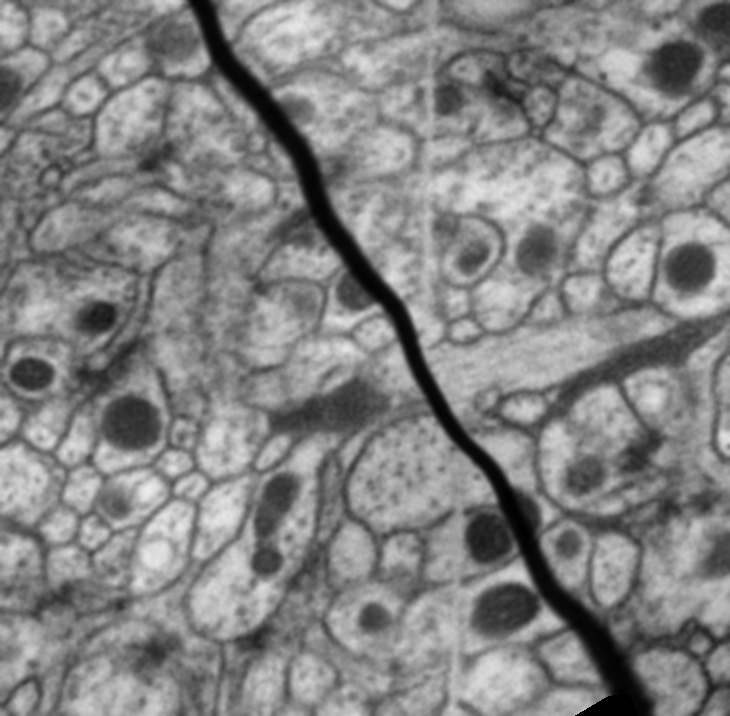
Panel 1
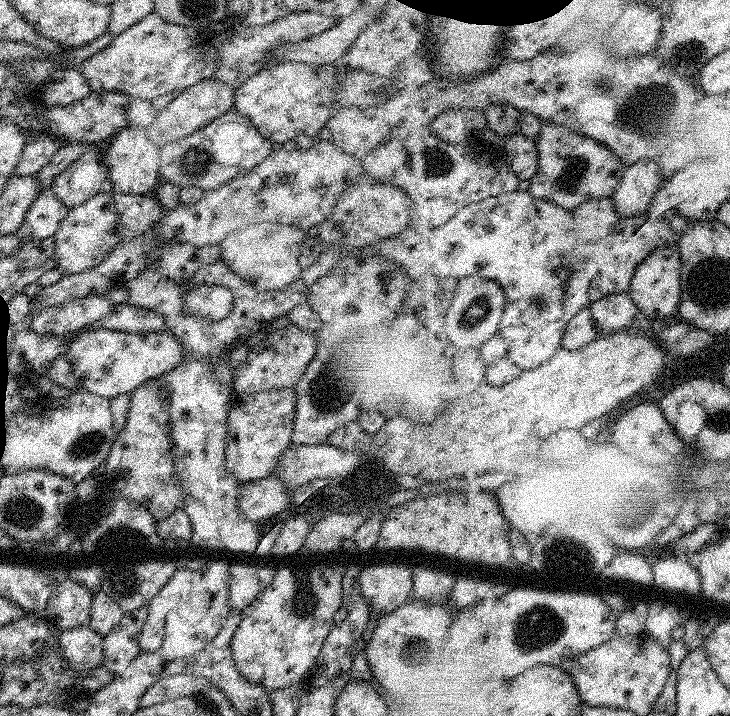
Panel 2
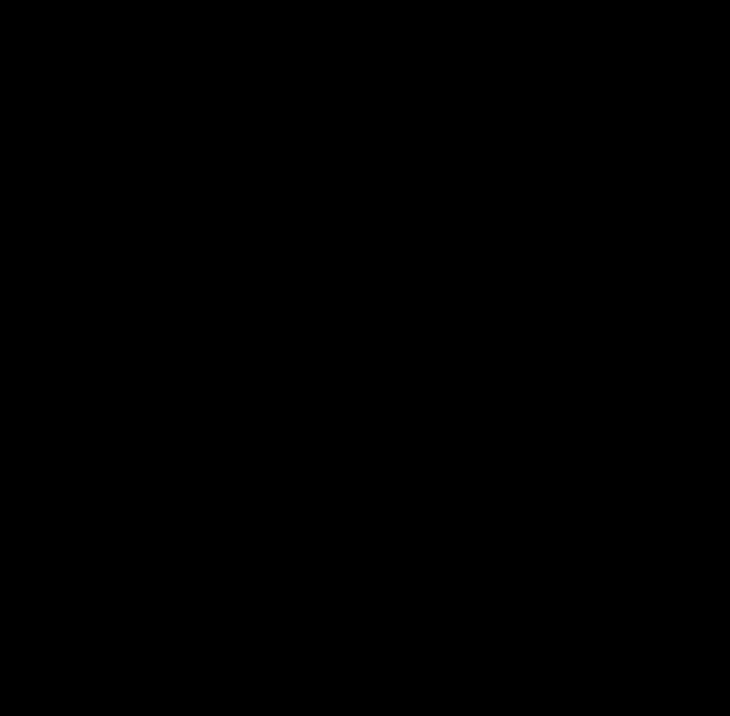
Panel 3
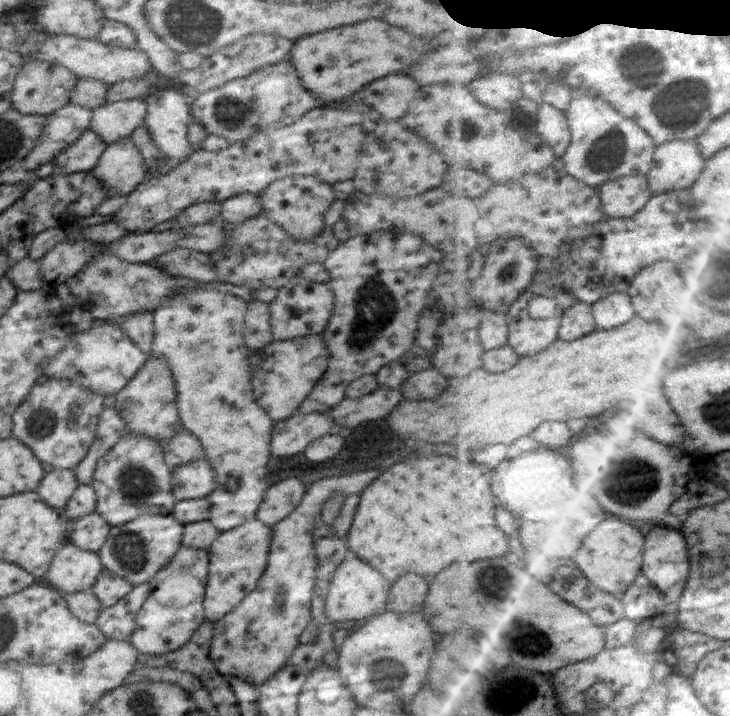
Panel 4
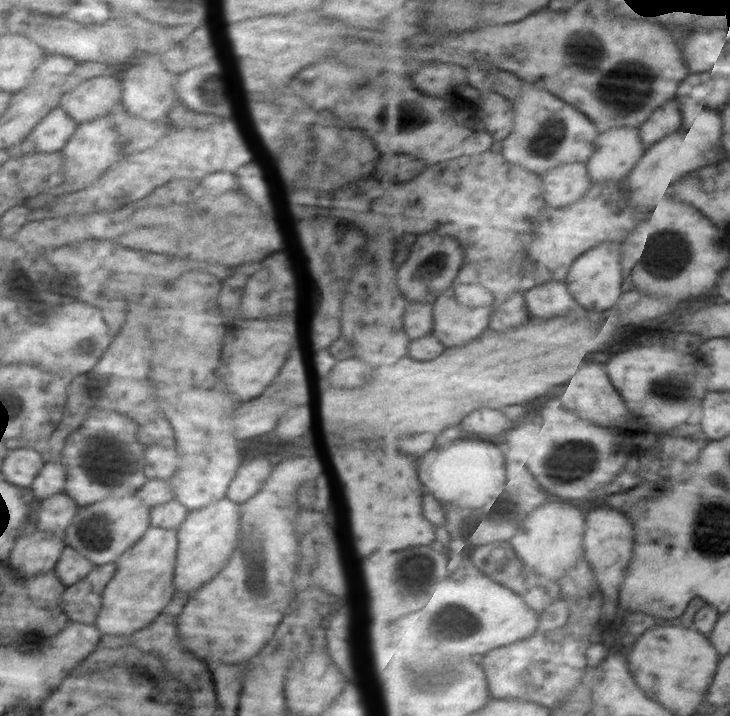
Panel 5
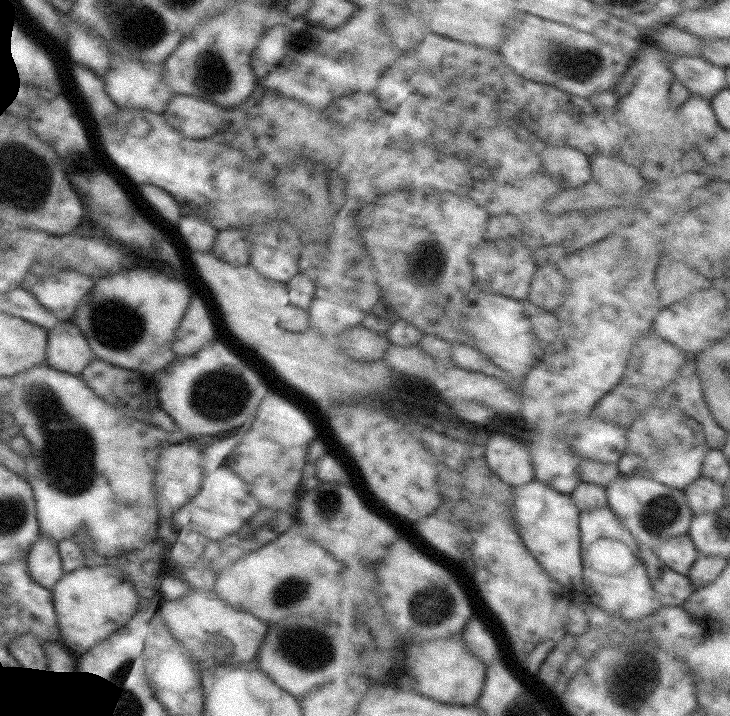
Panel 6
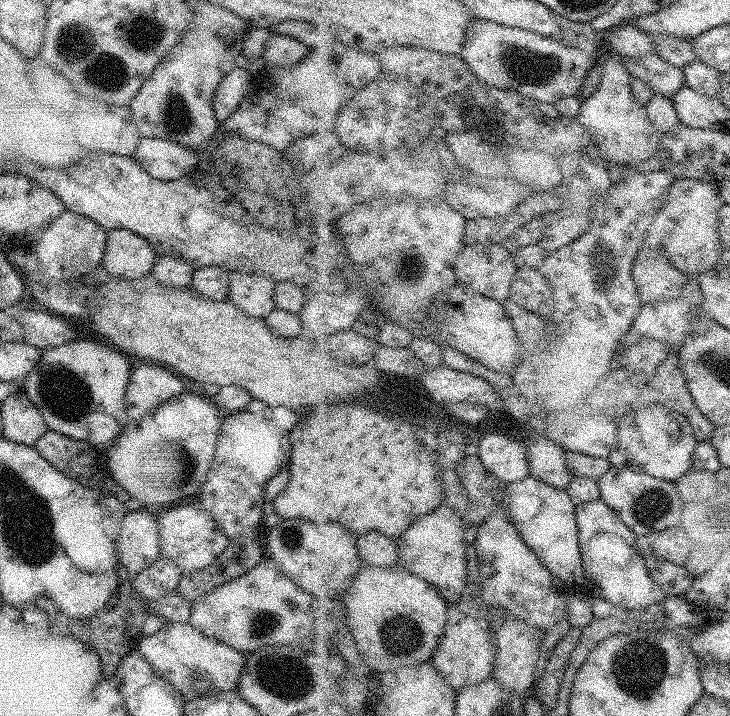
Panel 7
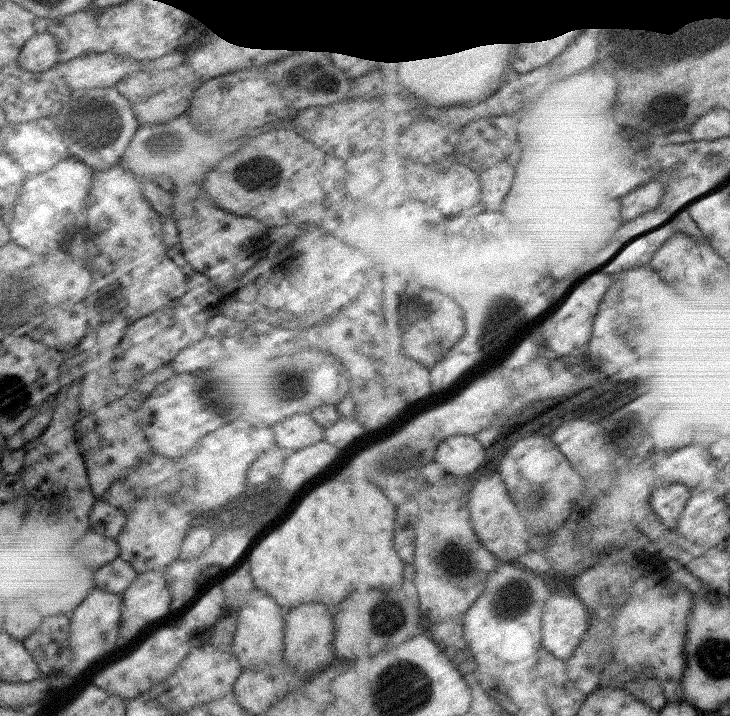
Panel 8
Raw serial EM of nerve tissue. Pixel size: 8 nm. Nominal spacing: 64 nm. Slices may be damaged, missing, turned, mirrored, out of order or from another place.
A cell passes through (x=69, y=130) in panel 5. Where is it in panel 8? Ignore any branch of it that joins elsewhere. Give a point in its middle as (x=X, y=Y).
(x=0, y=172)

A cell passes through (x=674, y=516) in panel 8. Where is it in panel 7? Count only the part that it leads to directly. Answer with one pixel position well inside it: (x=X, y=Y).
(x=22, y=426)

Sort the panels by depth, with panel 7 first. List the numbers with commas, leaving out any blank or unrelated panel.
7, 6, 4, 5, 2, 1, 8

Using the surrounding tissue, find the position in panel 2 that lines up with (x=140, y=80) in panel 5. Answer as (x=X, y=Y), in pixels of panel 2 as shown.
(x=123, y=157)

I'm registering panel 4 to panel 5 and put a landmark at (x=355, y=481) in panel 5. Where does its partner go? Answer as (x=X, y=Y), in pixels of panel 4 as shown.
(x=429, y=492)

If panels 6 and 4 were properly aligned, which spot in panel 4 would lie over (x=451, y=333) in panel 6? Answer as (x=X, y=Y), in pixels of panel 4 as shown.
(x=344, y=373)

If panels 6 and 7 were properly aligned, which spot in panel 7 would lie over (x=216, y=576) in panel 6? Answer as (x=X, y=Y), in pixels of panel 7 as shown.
(x=191, y=611)

